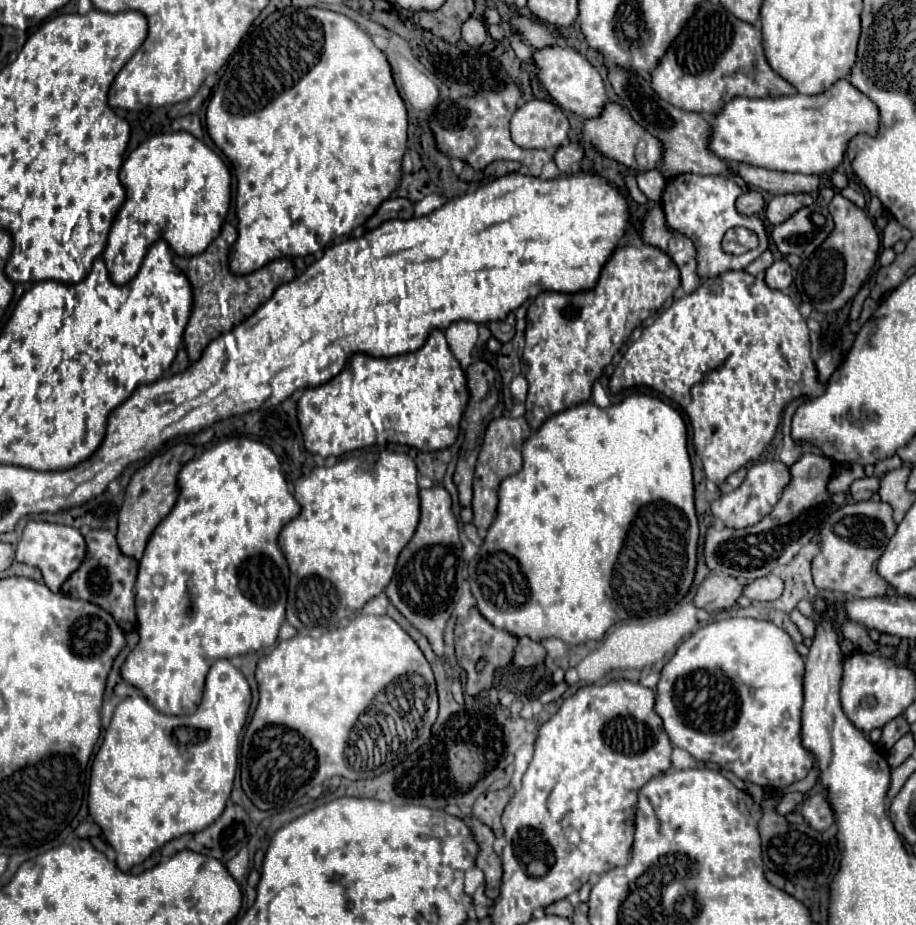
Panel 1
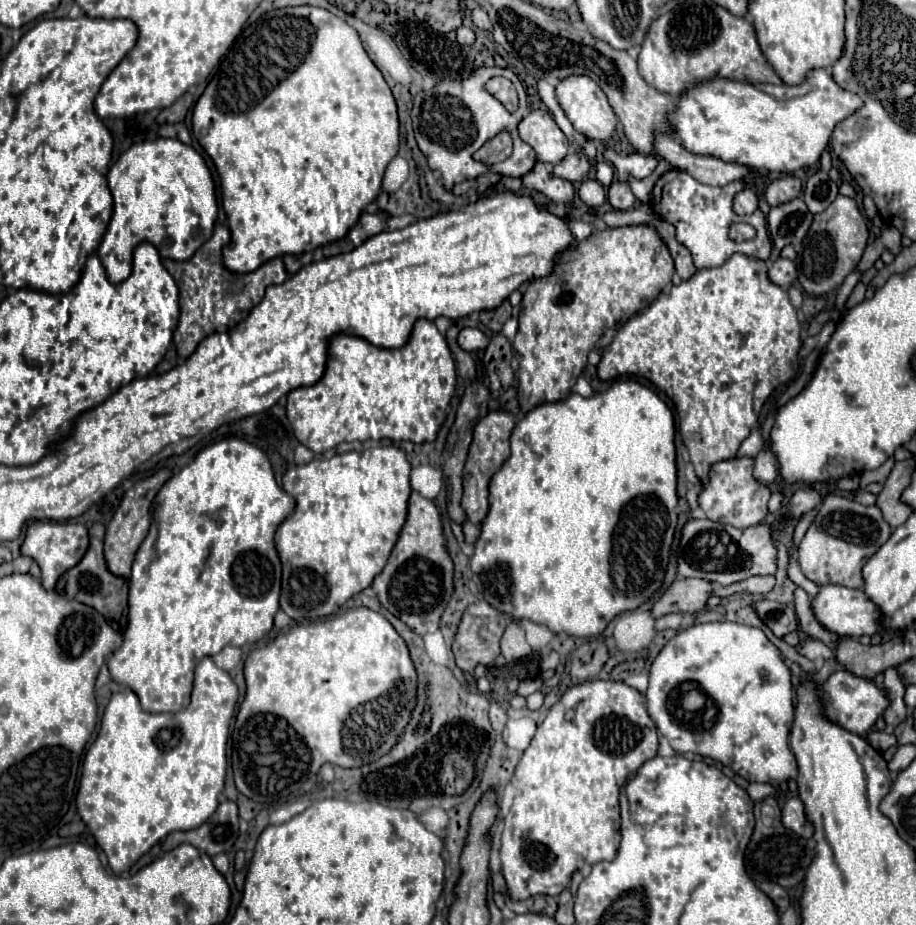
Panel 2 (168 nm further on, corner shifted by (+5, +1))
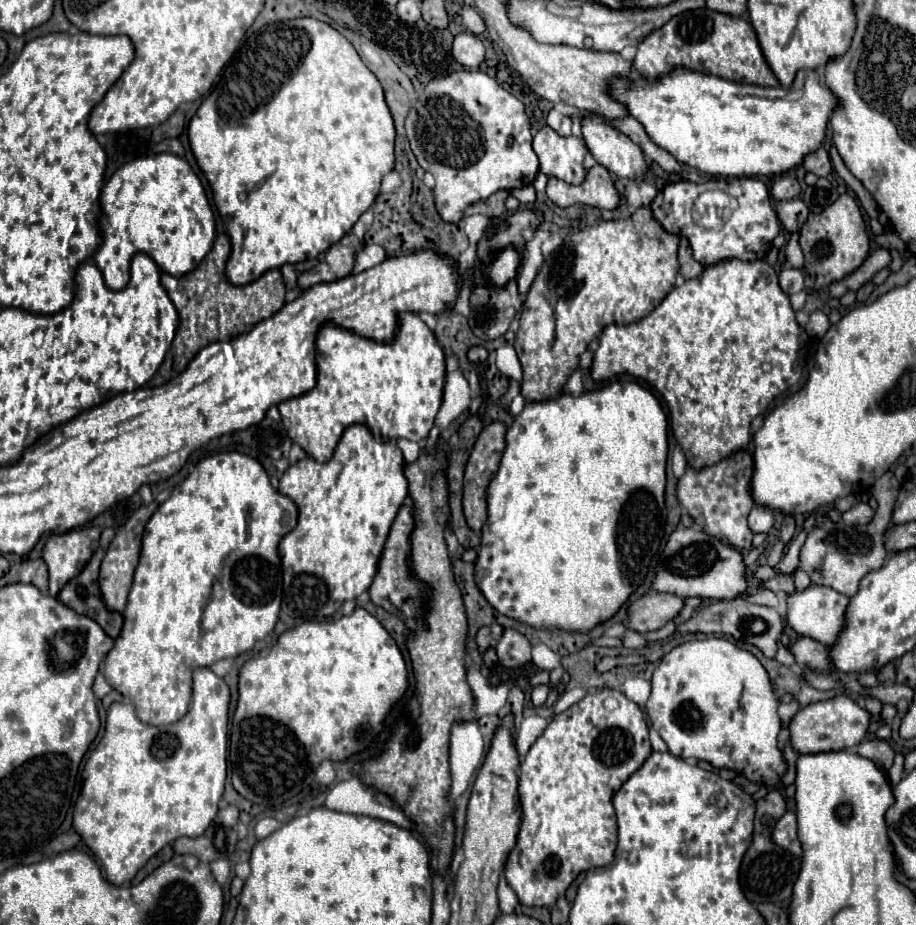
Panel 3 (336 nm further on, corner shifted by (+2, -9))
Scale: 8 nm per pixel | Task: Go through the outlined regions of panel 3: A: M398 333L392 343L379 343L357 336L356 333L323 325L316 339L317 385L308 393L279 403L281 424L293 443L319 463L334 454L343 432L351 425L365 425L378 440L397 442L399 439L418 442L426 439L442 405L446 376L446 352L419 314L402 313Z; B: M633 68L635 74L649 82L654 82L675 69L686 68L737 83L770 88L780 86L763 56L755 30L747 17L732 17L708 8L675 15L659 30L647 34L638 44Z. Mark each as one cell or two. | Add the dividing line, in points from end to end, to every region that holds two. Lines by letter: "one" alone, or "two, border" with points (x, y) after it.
A: one
B: one

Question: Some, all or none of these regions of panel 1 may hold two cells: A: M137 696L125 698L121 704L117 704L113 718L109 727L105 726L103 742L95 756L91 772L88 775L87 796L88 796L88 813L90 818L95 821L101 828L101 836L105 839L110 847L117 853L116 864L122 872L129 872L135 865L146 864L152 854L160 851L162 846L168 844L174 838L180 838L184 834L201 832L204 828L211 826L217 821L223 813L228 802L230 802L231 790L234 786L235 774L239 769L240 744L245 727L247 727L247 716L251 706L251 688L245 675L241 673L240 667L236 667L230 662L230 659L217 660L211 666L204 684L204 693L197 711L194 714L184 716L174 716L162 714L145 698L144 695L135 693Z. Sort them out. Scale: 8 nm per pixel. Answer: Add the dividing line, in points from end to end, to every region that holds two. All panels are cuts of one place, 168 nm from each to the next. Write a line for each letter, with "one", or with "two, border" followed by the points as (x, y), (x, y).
A: one

